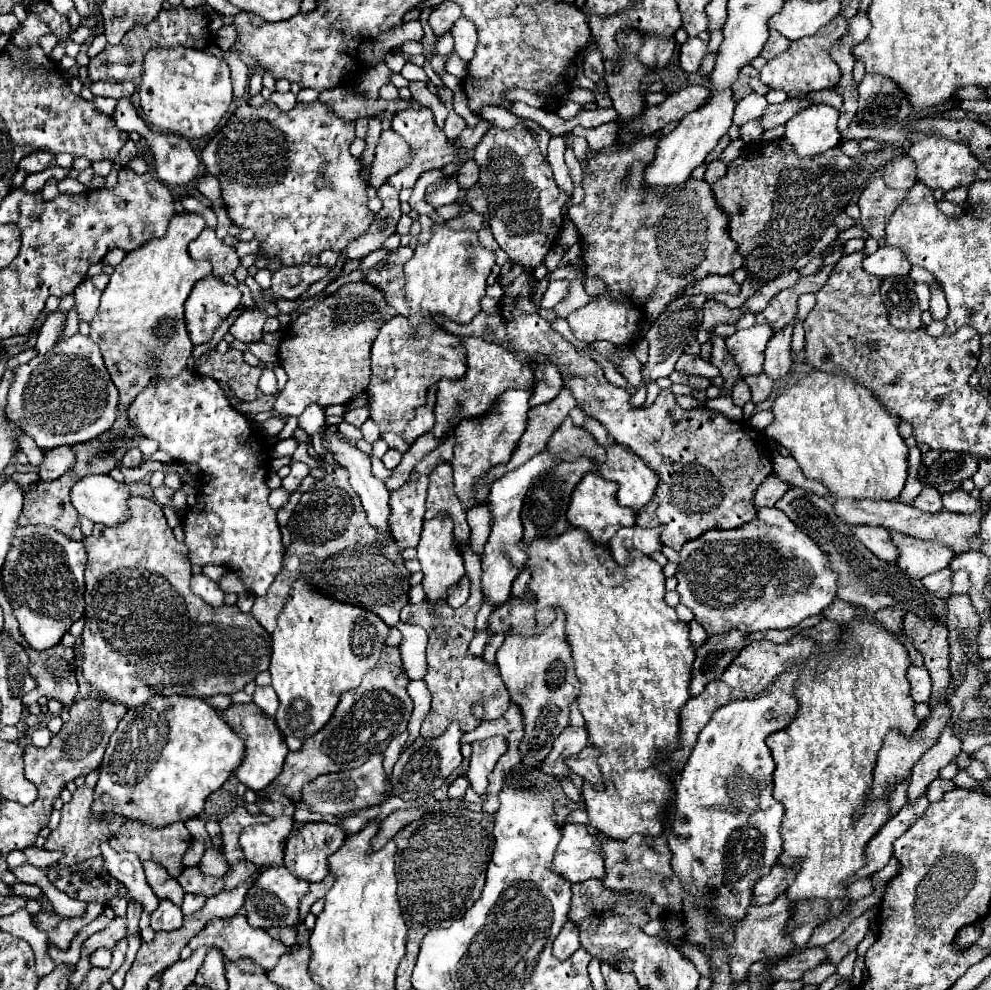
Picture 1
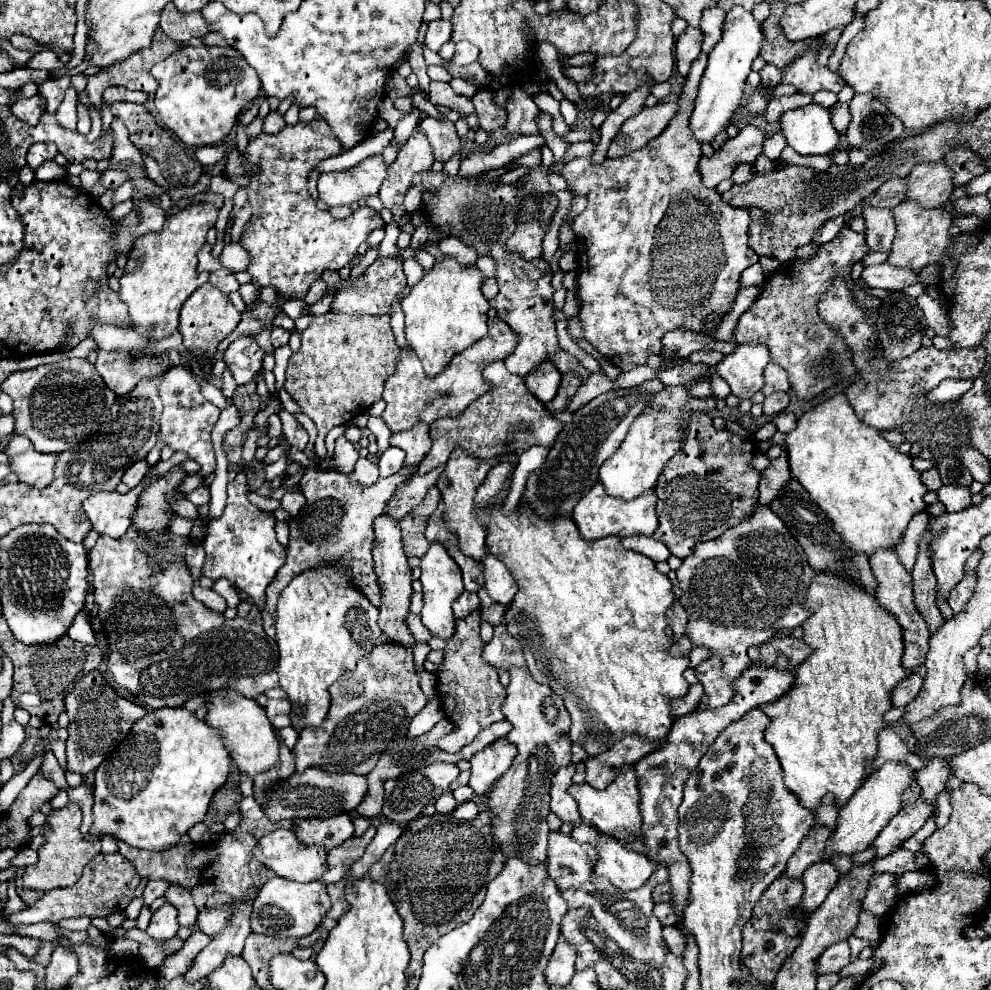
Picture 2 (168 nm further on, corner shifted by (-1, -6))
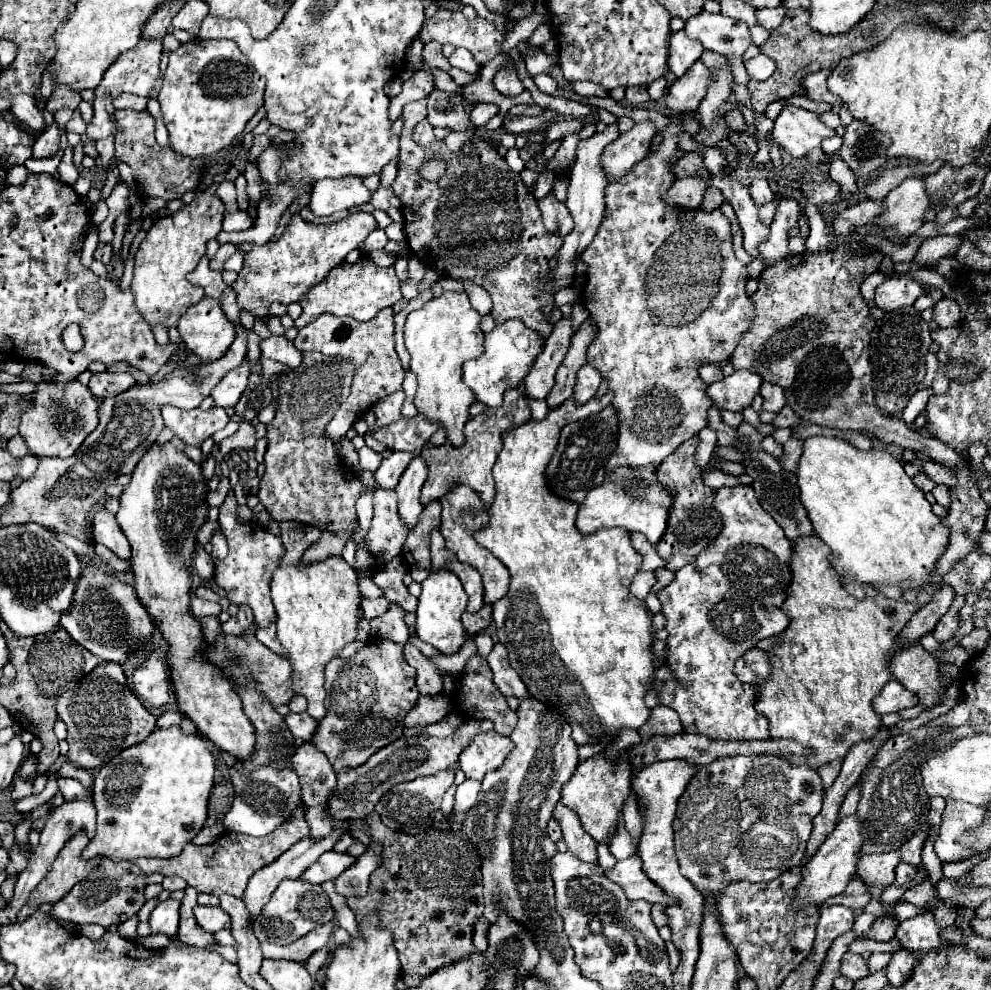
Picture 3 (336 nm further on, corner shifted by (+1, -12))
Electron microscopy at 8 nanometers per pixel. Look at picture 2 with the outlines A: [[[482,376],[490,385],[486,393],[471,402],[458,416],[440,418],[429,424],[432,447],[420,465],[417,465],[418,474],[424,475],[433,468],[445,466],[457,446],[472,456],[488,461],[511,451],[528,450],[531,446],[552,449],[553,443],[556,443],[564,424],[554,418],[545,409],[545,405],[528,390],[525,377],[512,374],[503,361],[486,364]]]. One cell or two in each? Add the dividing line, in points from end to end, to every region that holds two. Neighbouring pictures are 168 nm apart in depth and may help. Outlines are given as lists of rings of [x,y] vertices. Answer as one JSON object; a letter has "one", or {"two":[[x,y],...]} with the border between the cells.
{"A":"one"}

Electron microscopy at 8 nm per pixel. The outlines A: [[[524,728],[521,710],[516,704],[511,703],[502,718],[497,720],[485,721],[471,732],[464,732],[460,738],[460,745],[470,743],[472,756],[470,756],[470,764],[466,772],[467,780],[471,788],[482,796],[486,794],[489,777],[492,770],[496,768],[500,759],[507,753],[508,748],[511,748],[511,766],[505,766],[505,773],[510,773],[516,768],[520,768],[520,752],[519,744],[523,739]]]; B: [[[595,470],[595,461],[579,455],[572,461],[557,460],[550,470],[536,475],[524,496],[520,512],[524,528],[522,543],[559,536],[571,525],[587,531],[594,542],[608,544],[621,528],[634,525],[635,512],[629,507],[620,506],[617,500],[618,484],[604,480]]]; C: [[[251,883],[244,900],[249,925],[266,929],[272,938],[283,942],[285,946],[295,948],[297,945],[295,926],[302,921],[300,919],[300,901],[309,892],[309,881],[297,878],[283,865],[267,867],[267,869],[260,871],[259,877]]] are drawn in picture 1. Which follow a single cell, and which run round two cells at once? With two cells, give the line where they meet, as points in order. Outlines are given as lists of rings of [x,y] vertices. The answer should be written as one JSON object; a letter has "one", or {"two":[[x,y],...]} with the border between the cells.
{"A":{"two":[[470,743],[475,739],[497,735],[506,741],[508,747]]},"B":{"two":[[594,471],[588,472],[574,487],[570,495],[570,502],[565,515],[570,524]]},"C":{"two":[[294,927],[272,926],[266,929]]}}

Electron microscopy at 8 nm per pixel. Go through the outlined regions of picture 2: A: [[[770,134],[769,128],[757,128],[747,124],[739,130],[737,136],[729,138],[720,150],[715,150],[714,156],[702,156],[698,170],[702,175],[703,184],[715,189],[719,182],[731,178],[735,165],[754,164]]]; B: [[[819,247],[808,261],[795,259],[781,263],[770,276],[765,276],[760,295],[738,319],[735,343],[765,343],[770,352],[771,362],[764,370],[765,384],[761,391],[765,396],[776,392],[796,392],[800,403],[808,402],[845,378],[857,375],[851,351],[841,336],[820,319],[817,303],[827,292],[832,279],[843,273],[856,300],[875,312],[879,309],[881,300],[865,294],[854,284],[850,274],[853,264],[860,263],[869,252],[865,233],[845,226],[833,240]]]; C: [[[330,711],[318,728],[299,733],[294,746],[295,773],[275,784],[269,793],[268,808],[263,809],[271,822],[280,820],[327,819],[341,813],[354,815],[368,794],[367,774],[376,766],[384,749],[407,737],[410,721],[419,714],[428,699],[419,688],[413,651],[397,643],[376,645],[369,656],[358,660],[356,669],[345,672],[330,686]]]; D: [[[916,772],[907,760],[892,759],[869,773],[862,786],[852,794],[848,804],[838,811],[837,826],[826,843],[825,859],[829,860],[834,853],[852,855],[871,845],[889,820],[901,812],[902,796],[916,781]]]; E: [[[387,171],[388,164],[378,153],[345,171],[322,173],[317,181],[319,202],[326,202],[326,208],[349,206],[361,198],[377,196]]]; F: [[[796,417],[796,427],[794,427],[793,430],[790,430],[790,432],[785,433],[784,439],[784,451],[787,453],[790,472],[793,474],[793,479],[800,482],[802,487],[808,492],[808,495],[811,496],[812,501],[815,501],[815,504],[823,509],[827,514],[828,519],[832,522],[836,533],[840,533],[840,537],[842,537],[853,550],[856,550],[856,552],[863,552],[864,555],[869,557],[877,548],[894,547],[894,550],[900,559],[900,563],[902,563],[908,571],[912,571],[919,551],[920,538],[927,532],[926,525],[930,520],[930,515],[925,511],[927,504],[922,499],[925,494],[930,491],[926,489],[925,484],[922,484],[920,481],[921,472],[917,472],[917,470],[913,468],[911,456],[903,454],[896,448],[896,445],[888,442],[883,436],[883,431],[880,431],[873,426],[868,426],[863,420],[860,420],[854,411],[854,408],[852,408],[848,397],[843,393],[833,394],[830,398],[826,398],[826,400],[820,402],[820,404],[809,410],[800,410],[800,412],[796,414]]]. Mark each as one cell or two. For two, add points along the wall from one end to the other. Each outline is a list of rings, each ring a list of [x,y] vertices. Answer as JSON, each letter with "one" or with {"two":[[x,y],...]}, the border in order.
{"A":"one","B":{"two":[[771,361],[773,360],[777,363],[787,374],[790,391]]},"C":{"two":[[295,773],[315,766],[327,771],[366,775]]},"D":"one","E":"one","F":{"two":[[924,511],[919,510],[909,520],[895,547]]}}

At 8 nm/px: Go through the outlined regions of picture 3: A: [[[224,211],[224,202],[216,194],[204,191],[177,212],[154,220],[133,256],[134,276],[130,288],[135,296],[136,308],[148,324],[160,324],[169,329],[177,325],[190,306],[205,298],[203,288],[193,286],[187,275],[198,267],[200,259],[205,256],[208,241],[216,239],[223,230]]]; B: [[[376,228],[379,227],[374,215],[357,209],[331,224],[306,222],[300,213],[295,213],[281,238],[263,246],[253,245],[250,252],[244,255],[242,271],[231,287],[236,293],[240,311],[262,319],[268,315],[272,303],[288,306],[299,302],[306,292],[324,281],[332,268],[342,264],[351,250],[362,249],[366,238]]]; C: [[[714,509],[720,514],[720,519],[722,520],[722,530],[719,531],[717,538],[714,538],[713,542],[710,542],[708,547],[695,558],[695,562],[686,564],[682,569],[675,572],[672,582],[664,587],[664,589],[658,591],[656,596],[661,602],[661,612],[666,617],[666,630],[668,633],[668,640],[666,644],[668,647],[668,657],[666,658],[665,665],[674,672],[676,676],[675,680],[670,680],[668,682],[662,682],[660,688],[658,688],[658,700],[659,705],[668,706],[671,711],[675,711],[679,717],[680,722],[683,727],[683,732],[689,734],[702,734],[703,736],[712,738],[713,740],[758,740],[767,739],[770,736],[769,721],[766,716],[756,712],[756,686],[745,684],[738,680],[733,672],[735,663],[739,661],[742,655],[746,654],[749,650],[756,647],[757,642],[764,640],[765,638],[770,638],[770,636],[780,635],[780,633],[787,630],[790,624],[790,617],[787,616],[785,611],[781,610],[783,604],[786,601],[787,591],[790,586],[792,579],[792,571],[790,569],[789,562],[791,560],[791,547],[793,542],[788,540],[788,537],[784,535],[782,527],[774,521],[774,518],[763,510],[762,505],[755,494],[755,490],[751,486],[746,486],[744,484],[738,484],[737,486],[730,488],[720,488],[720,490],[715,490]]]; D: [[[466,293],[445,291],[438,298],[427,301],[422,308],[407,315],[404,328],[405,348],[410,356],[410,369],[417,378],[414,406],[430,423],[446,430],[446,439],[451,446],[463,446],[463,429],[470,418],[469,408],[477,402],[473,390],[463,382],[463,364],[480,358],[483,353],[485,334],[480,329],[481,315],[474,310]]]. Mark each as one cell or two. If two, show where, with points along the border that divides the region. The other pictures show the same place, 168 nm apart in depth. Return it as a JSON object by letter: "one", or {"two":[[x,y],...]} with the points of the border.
{"A":"one","B":"one","C":"one","D":"one"}

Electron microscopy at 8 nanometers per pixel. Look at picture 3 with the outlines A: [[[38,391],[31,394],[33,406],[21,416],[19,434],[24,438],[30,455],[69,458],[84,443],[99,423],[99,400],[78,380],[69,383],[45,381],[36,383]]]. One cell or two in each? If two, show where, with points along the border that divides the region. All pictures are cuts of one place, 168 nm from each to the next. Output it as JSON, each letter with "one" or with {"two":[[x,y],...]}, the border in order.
{"A":"one"}

